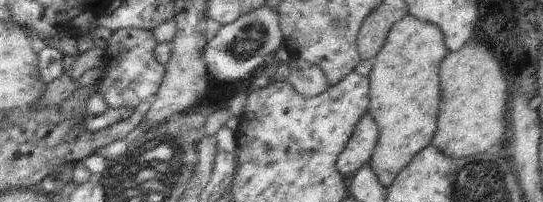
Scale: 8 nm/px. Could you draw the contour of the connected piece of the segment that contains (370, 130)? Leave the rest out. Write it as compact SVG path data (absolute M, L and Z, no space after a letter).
M367 112L355 125L347 145L337 158L337 169L343 175L359 171L371 159L373 149L377 145L377 139L379 139L377 123L375 123L372 115Z

